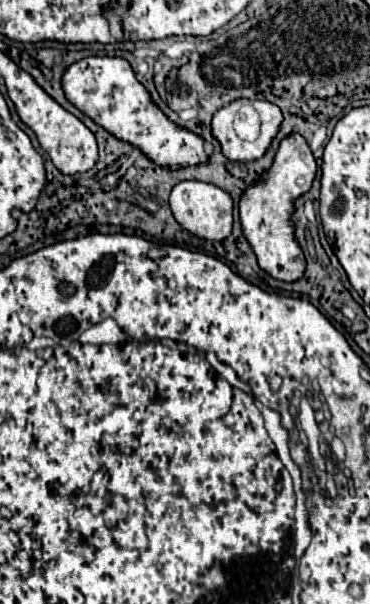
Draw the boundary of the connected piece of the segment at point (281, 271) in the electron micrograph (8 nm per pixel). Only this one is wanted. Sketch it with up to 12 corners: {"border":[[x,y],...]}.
{"border":[[298,132],[248,186],[240,222],[260,268],[294,282],[306,260],[296,200],[316,162]]}

